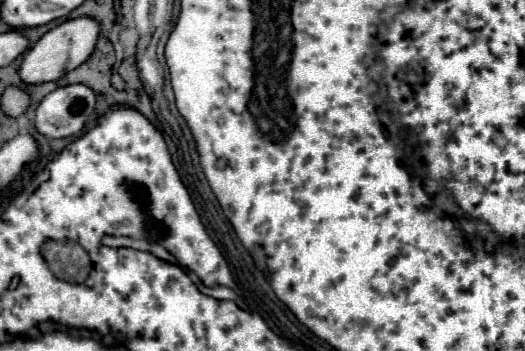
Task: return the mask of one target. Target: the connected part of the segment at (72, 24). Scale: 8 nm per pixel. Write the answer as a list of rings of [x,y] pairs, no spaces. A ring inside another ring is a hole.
[[[78,17],[78,19],[68,19],[60,23],[58,27],[50,29],[44,37],[38,39],[38,43],[24,55],[22,67],[20,67],[20,77],[24,83],[46,83],[46,81],[56,81],[64,73],[80,67],[94,51],[96,41],[100,35],[100,23],[94,17]]]

